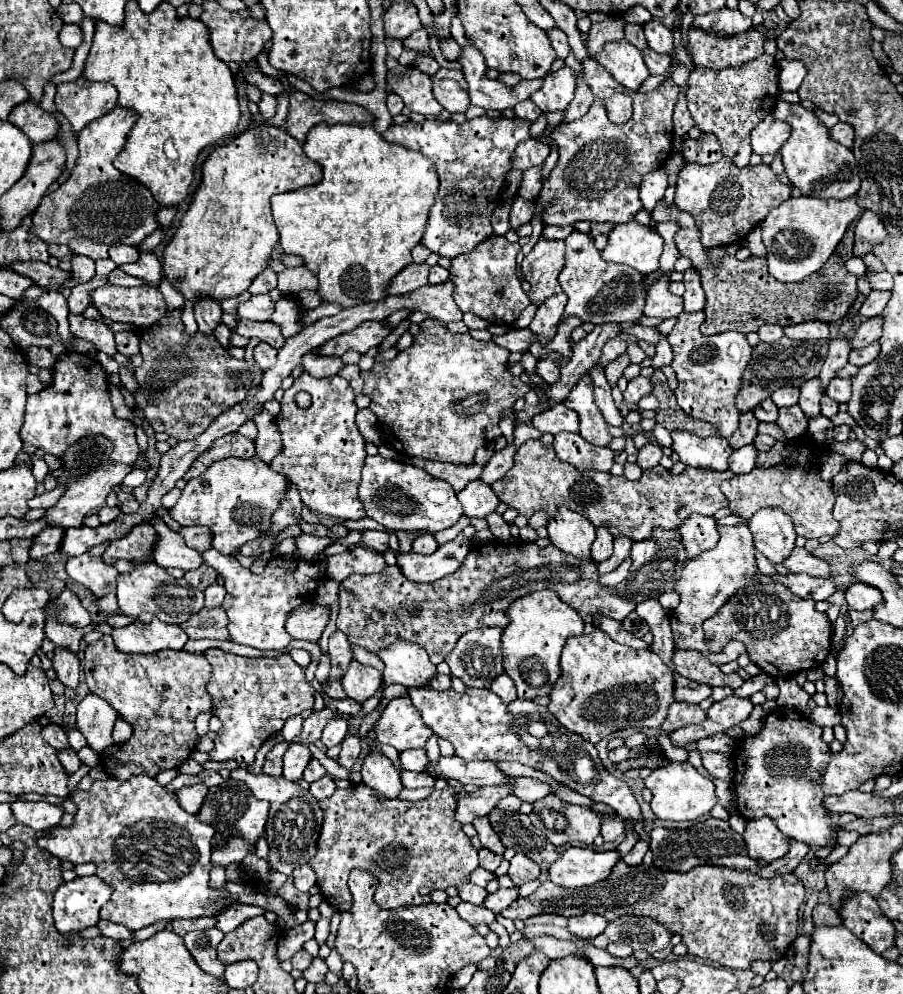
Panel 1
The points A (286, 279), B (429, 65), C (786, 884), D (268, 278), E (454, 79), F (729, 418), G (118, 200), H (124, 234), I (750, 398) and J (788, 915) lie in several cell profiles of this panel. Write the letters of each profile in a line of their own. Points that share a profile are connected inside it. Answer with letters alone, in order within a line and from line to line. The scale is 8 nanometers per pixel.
A
B
C J
D
E
F
G H
I

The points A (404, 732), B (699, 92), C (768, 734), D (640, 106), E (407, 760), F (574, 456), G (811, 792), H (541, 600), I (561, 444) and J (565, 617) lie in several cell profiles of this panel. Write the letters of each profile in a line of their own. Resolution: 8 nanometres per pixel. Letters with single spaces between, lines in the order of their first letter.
A
B
C G
D
E
F I
H J

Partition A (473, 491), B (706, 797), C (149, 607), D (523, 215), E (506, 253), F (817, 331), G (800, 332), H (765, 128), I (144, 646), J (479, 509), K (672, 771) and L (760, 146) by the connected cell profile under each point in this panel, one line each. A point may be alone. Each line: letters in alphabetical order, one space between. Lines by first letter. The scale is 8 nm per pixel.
A J
B K
C
D
E
F G
H L
I

